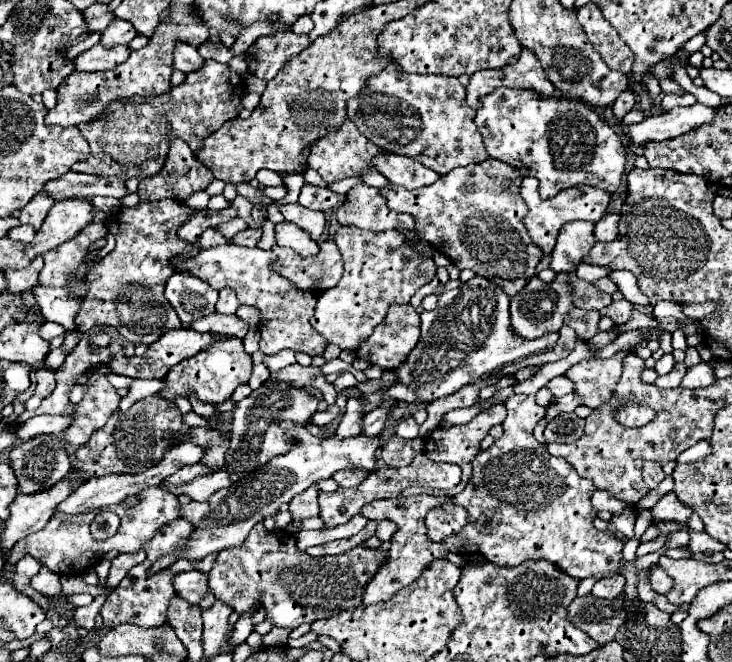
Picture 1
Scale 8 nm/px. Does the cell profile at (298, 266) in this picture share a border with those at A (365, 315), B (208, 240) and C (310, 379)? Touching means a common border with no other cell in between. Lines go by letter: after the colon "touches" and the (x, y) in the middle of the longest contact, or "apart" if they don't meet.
A: touches (342, 266)
B: apart
C: apart

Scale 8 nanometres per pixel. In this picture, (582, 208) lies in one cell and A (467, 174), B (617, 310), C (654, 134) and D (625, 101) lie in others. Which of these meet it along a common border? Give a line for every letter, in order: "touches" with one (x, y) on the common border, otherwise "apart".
A: touches (523, 218)
B: apart
C: apart
D: apart

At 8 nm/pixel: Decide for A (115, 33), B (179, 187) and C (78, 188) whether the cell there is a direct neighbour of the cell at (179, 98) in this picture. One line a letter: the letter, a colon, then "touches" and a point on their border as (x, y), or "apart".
A: apart
B: touches (168, 153)
C: touches (98, 175)

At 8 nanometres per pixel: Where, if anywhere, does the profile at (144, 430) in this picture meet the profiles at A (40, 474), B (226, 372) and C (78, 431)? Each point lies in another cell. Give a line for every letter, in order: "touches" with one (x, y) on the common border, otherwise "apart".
A: touches (71, 462)
B: touches (164, 398)
C: touches (94, 431)

